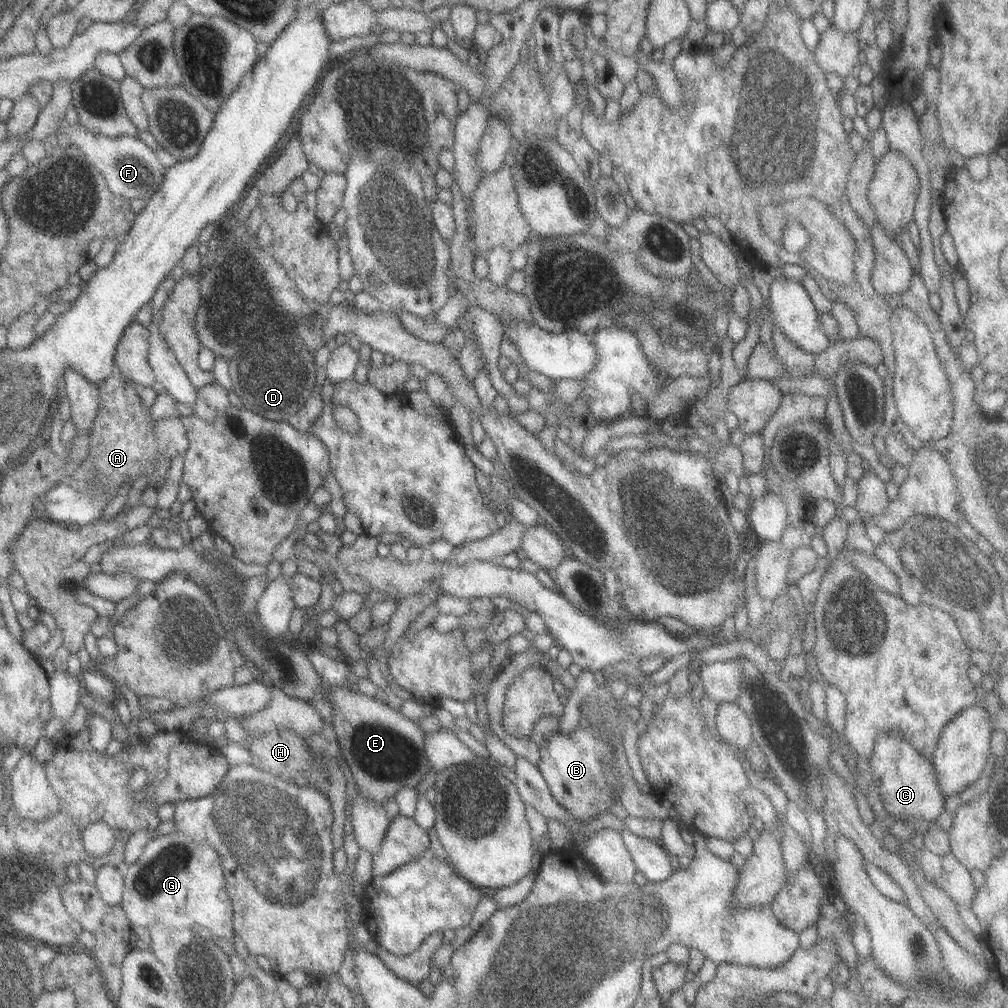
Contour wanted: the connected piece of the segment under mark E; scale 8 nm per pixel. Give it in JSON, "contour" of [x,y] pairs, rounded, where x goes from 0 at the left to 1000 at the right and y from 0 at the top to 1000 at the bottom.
{"contour":[[[331,682],[325,693],[329,700],[329,721],[336,744],[355,786],[372,798],[379,798],[400,781],[411,782],[425,766],[421,747],[421,726],[414,716],[398,708],[374,691],[365,691],[352,684]]]}

